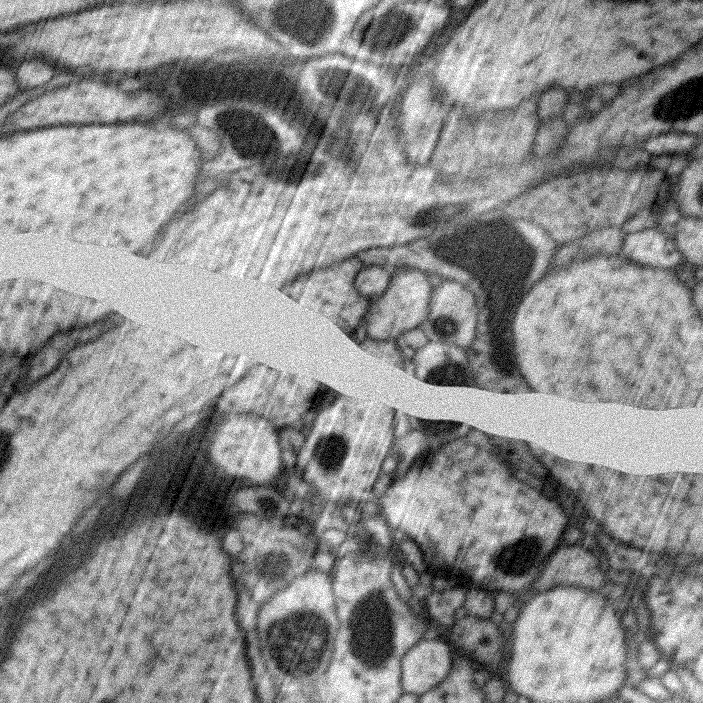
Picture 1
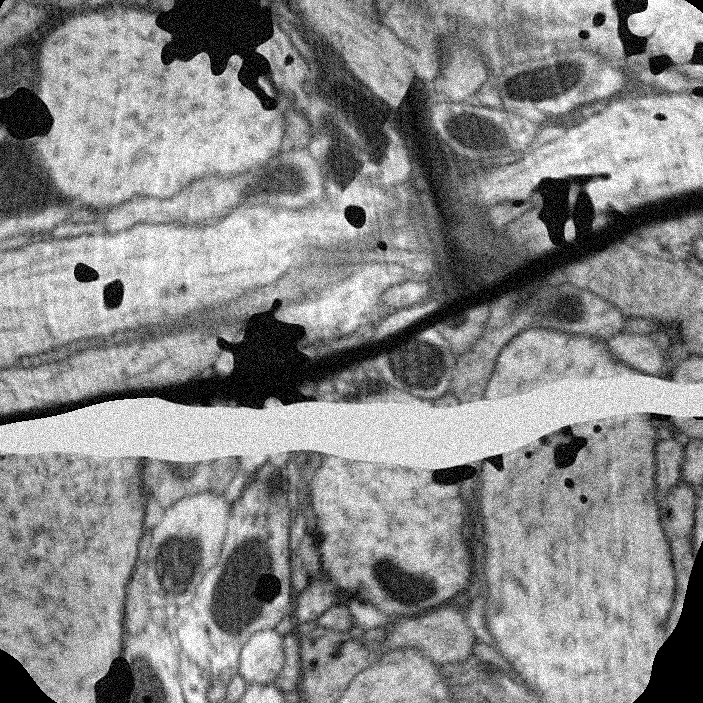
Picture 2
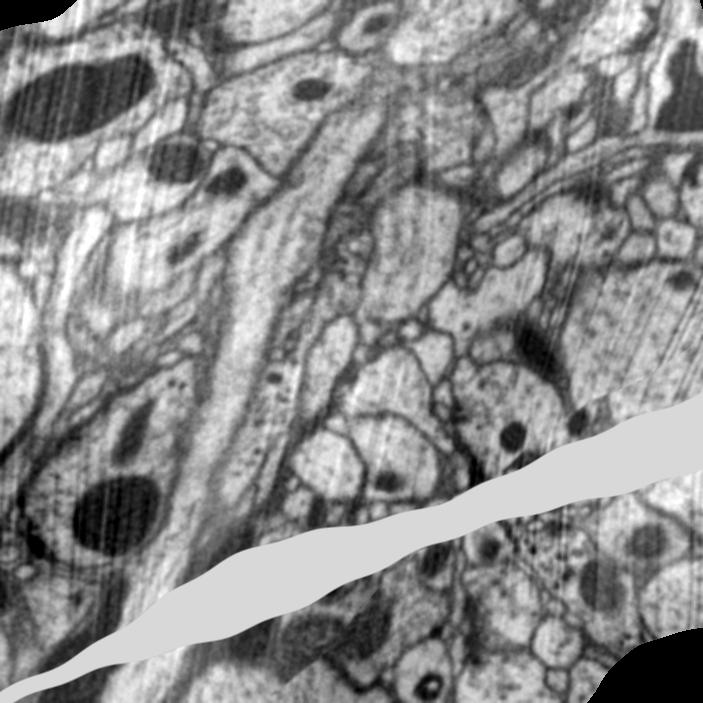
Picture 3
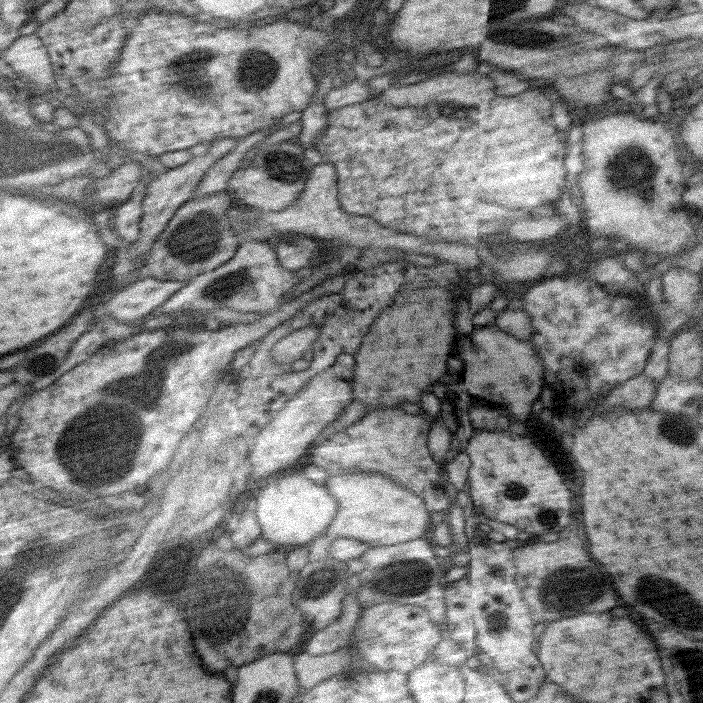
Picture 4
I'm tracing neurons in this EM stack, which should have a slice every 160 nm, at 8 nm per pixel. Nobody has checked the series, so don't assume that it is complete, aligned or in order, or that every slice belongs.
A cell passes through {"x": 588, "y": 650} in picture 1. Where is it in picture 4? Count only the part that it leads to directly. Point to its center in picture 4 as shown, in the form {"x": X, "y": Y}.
{"x": 607, "y": 660}

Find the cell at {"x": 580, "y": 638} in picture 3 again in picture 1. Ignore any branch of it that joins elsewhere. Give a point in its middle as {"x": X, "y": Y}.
{"x": 428, "y": 664}

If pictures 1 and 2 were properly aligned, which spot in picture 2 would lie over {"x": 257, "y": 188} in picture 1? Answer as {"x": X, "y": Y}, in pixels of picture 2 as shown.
{"x": 317, "y": 207}

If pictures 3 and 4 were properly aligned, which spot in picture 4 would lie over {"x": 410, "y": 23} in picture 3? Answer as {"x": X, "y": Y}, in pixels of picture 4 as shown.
{"x": 520, "y": 47}

